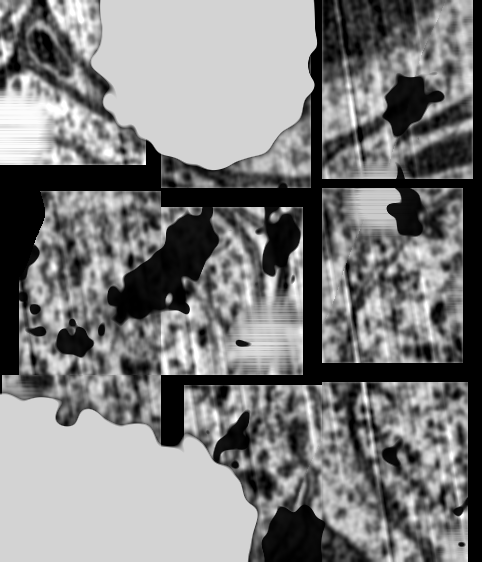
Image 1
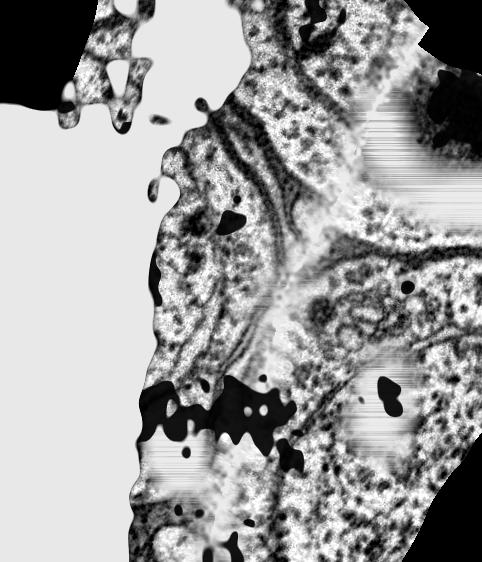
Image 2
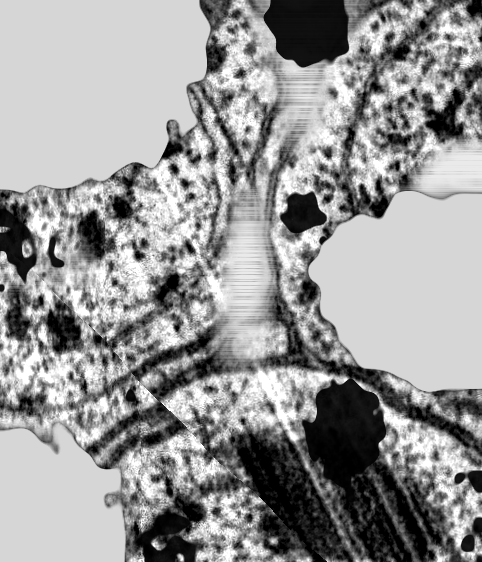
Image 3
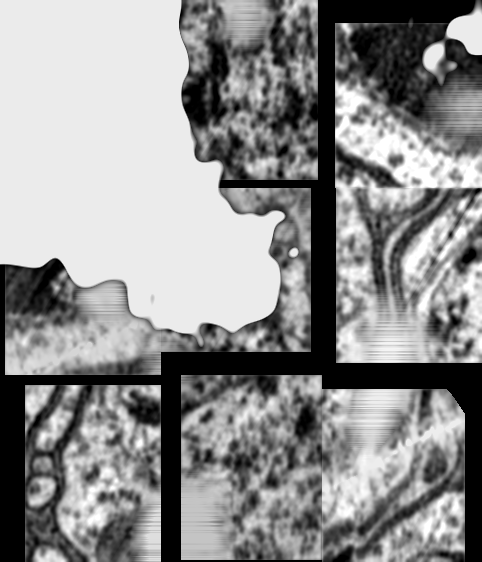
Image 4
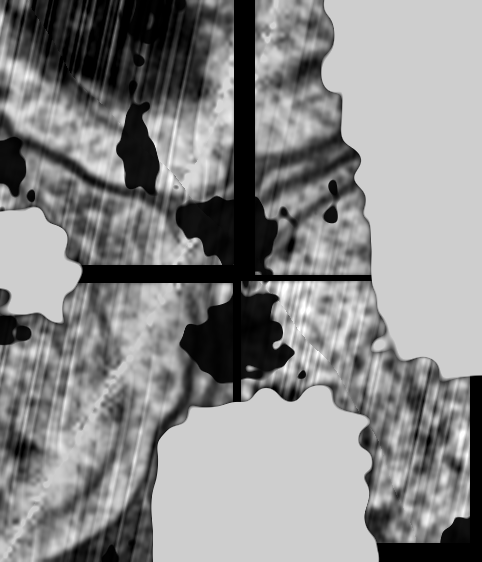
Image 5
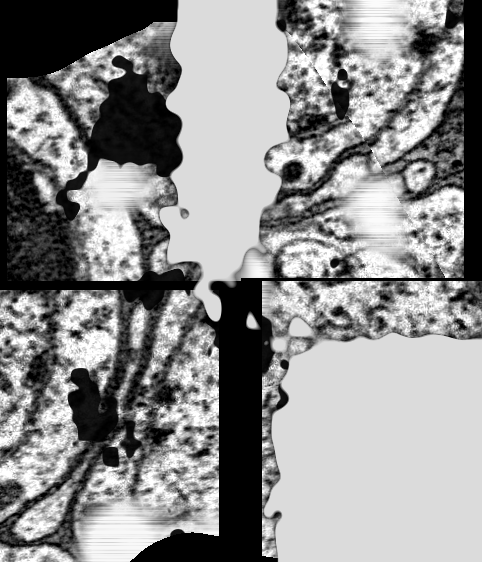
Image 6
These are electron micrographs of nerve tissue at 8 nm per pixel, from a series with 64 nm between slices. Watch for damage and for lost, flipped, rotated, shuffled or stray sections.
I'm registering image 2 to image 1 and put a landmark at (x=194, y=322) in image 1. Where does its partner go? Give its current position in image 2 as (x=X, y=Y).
(x=192, y=290)

